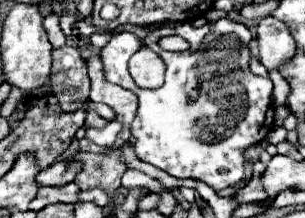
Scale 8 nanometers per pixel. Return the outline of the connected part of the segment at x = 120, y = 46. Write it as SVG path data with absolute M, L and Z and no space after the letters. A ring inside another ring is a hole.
M220 19L216 23L206 23L196 29L190 23L176 23L152 31L144 39L134 33L112 35L108 45L102 49L104 73L110 83L116 83L124 89L130 89L138 95L138 115L132 123L132 137L136 139L134 149L136 157L144 163L150 163L176 179L198 179L220 191L236 183L244 175L244 149L264 141L270 127L274 125L274 101L272 101L272 81L268 77L256 77L250 67L250 31L232 19ZM164 35L180 35L190 43L190 49L184 53L168 53L158 47L158 41ZM146 45L166 63L166 83L160 89L140 89L128 73L128 59Z

